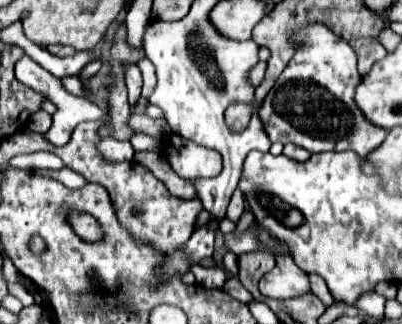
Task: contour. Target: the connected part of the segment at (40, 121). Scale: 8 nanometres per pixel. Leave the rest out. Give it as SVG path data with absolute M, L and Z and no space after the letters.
M39 111L39 113L35 113L33 117L29 117L27 127L29 127L31 131L35 131L35 133L47 133L49 127L51 127L51 115L45 113L45 111Z

